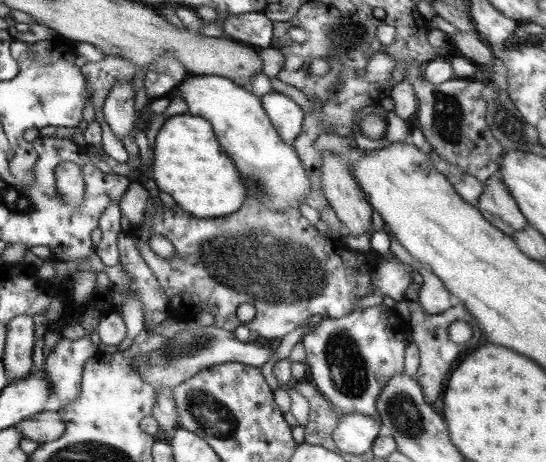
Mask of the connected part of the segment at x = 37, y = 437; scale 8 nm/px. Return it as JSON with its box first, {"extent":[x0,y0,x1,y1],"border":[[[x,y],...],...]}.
{"extent":[17,412,65,446],"border":[[[40,412],[17,425],[22,439],[32,440],[39,446],[44,442],[50,442],[59,438],[65,430],[61,418],[57,412]]]}

